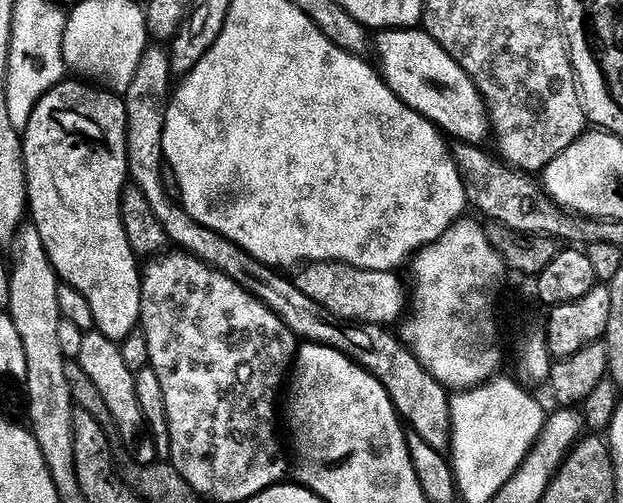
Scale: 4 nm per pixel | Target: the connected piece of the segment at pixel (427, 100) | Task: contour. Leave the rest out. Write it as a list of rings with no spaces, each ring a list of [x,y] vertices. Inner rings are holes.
[[[413,27],[410,29],[385,29],[374,37],[374,53],[380,56],[379,72],[382,74],[393,93],[405,105],[421,113],[427,121],[443,131],[449,138],[457,137],[457,142],[465,145],[480,145],[490,137],[490,118],[484,98],[480,96],[471,77],[455,59],[436,42],[426,31]]]

